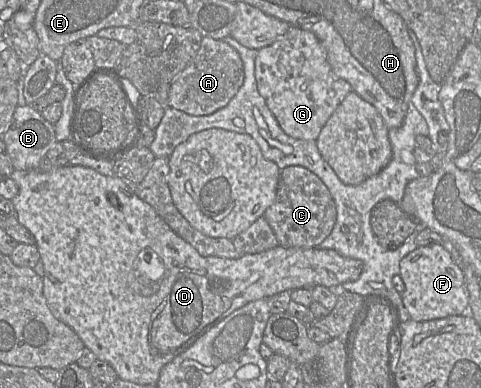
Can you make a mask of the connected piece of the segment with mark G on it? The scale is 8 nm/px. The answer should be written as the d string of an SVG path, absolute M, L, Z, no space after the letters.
M291 27L270 46L258 50L255 78L260 95L282 130L292 138L315 141L333 112L352 91L350 84L334 75L327 53L310 31Z

